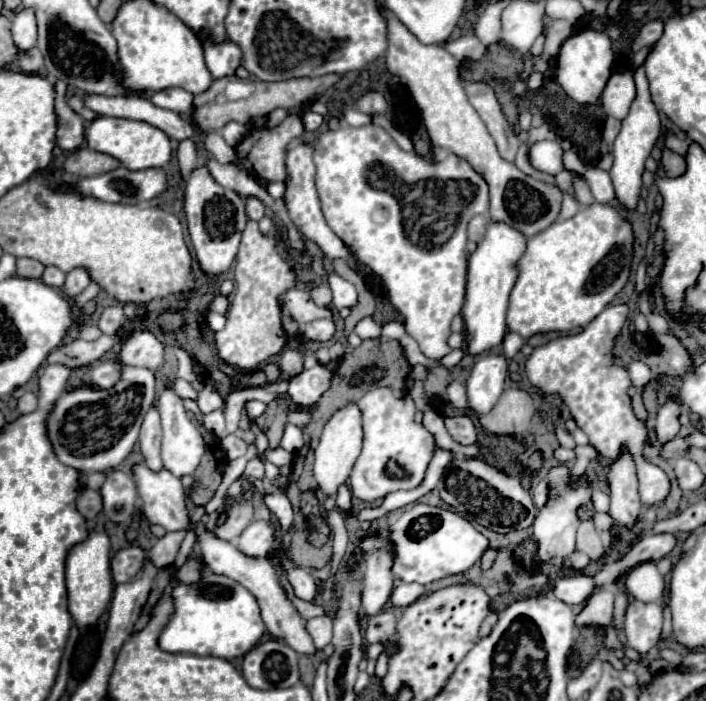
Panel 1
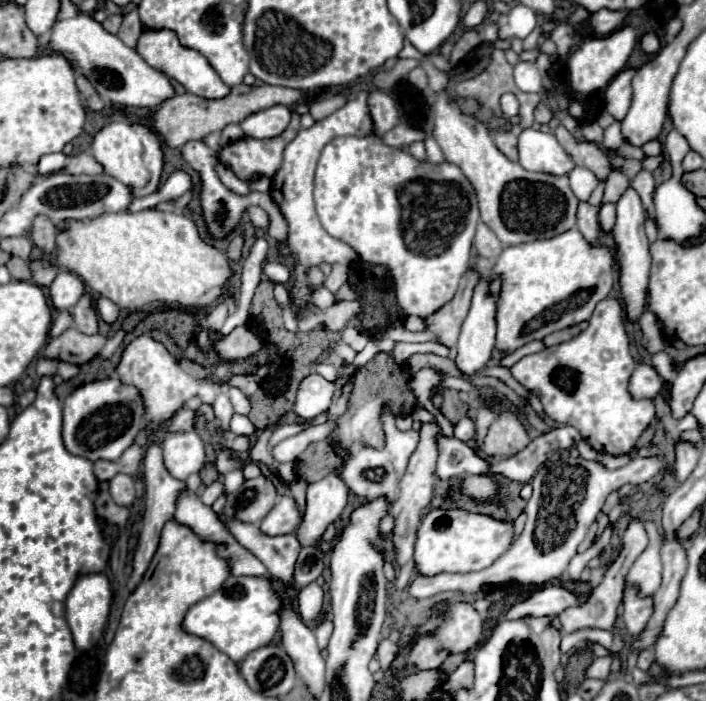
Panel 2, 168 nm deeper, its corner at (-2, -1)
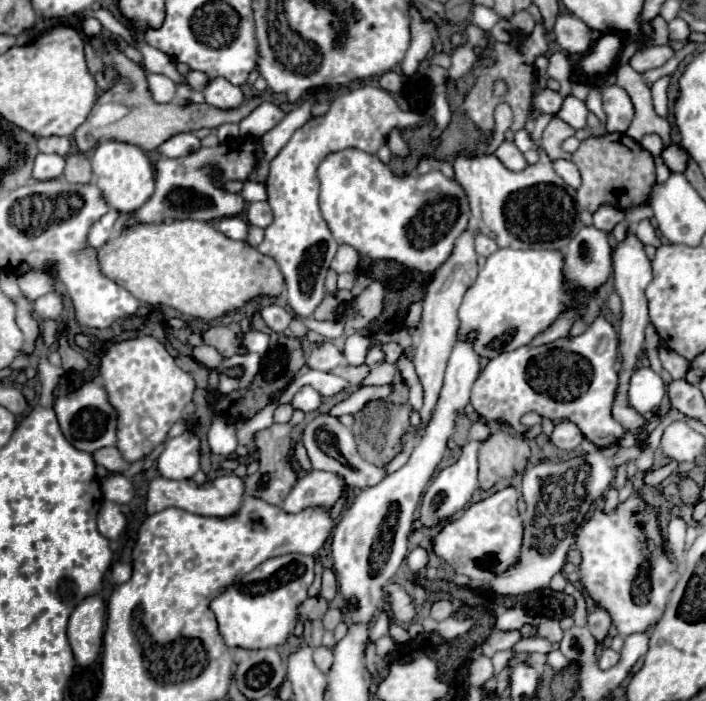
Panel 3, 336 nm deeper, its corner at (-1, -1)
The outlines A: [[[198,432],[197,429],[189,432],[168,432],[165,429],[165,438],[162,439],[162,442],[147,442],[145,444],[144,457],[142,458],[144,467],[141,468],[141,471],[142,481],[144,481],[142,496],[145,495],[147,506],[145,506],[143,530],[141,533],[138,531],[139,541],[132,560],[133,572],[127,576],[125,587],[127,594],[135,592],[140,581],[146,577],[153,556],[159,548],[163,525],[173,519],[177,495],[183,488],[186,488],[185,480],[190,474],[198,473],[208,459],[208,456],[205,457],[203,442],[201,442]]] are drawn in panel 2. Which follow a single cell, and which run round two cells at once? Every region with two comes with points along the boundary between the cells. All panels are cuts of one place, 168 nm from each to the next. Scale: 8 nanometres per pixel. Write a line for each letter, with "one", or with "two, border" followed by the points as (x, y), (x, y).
A: two, border (161, 442), (164, 466), (174, 477), (184, 481)

